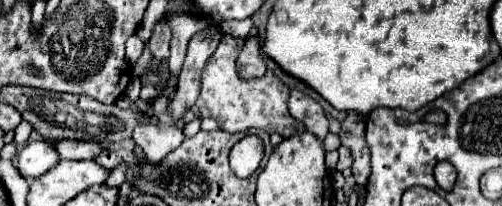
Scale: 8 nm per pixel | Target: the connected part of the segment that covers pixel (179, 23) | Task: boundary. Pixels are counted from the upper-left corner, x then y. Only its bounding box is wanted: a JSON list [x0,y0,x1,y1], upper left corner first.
[168,17,208,77]

